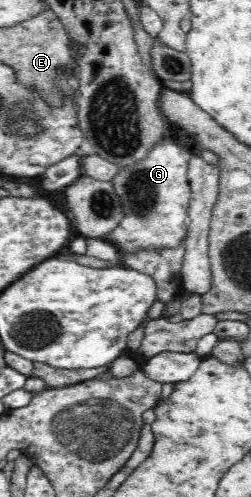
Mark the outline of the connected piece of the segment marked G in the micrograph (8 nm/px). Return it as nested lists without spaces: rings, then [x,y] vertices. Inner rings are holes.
[[[171,135],[157,143],[143,159],[120,167],[112,184],[124,213],[117,227],[108,233],[120,249],[135,253],[139,249],[175,249],[188,234],[188,207],[192,196],[188,184],[188,163],[192,151]]]

